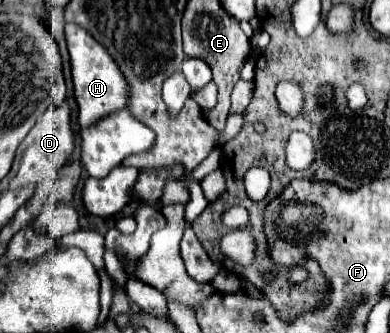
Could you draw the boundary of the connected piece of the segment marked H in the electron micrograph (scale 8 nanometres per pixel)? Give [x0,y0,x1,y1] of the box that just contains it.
[65,23,129,127]

